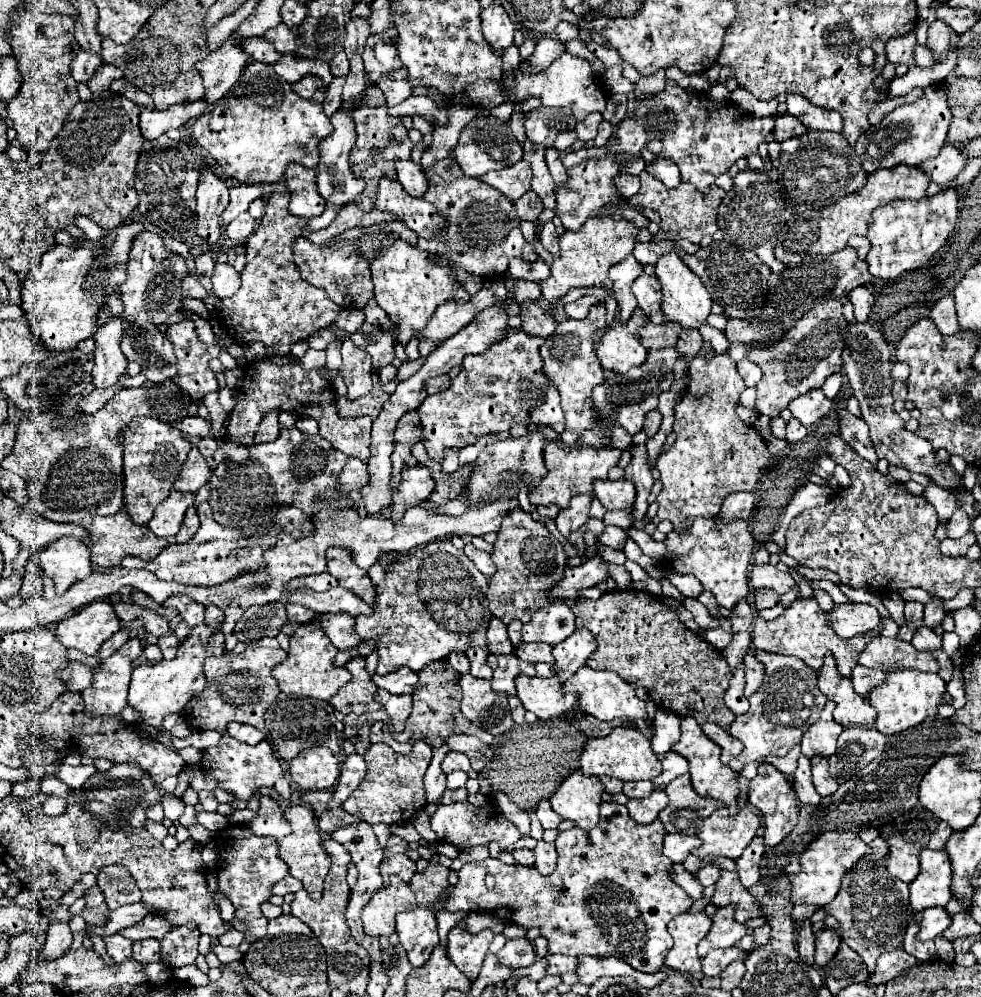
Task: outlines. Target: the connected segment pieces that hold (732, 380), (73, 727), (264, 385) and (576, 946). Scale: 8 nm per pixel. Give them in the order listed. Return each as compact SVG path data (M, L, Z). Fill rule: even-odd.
M704 343L698 355L690 361L686 395L676 403L676 433L674 445L658 457L662 491L658 495L658 519L668 519L674 531L690 527L692 519L712 519L720 511L726 495L736 491L754 491L760 477L772 465L772 453L758 431L736 415L736 403L746 389L736 371L730 353L714 353L710 343Z
M62 693L54 705L40 715L40 725L44 729L44 737L24 737L20 743L24 755L24 767L38 767L38 765L60 765L66 755L82 755L82 757L106 757L114 763L138 763L146 769L156 783L162 783L170 775L178 775L186 761L180 757L178 751L172 747L164 747L160 741L140 739L136 729L120 717L98 715L90 717L82 711L82 697L78 693Z
M260 359L256 363L250 363L244 369L244 377L240 387L236 389L238 401L234 411L228 415L228 427L226 427L226 439L238 443L238 445L254 445L254 433L258 431L260 421L266 413L272 409L278 411L292 411L296 415L312 415L320 425L320 437L332 443L334 449L358 457L364 463L370 459L370 429L372 429L372 417L360 417L360 419L344 419L338 415L336 407L336 395L330 387L330 377L326 377L324 371L312 369L304 371L296 363L292 365L274 365L270 359Z
M602 803L602 805L600 805L600 821L598 821L598 825L596 825L592 831L582 831L582 829L574 827L574 829L560 831L560 833L558 833L557 839L555 840L556 849L558 849L558 867L556 867L556 871L554 871L552 875L542 875L536 867L506 865L506 863L502 863L502 861L498 861L498 859L488 857L488 859L484 859L484 861L468 863L468 865L464 865L464 867L458 871L458 883L450 889L448 897L442 901L442 907L444 907L446 911L490 913L490 915L494 915L494 917L498 917L498 919L504 919L504 921L512 923L512 925L520 925L520 927L526 927L526 929L536 927L536 929L540 929L542 937L548 939L548 951L550 951L550 953L562 953L562 955L596 955L596 957L606 957L606 955L610 955L610 957L620 957L622 961L626 961L628 965L632 965L632 967L638 969L638 971L654 973L654 971L660 971L660 969L664 967L664 957L666 957L666 953L668 953L666 947L672 947L672 939L670 939L670 935L668 935L668 931L666 931L668 921L670 921L672 917L676 917L678 913L686 913L686 911L690 909L690 905L694 903L694 901L690 899L690 895L688 895L682 887L678 887L678 885L672 881L672 877L670 877L674 863L672 863L670 859L666 859L664 853L662 853L662 843L664 843L666 833L668 833L668 831L662 827L662 823L660 823L658 819L656 819L654 823L650 823L650 825L640 825L640 823L636 823L636 821L630 817L626 805ZM486 873L492 873L492 875L496 877L494 889L488 889L488 887L486 887L486 883L484 883Z

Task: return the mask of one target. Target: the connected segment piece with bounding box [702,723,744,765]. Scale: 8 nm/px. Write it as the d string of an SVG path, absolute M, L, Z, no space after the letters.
M704 723L702 725L702 731L716 743L716 745L720 745L720 749L722 749L722 757L720 757L720 761L724 763L724 765L728 765L734 757L738 757L740 753L742 753L742 743L738 741L738 739L734 739L728 731L724 731L722 727L718 727L716 723Z

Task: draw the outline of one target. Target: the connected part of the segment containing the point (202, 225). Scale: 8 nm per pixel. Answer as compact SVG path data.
M208 167L202 171L196 191L196 213L198 213L198 225L196 233L204 237L210 245L216 245L220 239L220 227L218 217L226 209L228 203L228 187L224 181L220 181Z

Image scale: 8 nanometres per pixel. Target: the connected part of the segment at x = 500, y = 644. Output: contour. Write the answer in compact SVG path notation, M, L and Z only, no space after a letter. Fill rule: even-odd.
M494 617L490 621L490 627L488 627L486 637L488 637L488 645L486 645L488 653L494 653L494 655L510 655L514 651L512 643L508 639L508 633L506 633L506 625L498 617Z

